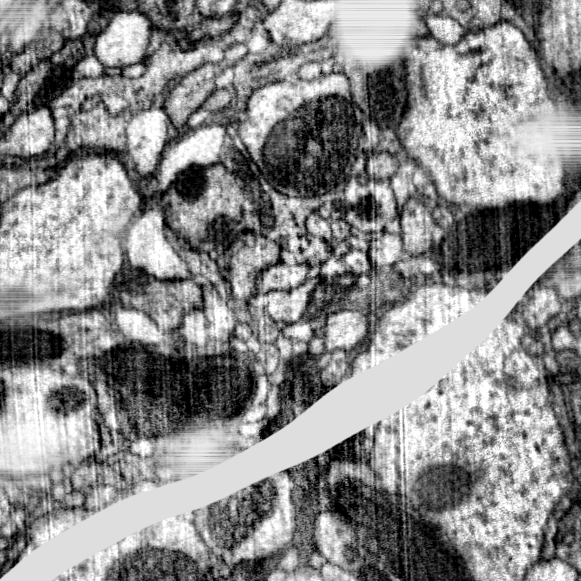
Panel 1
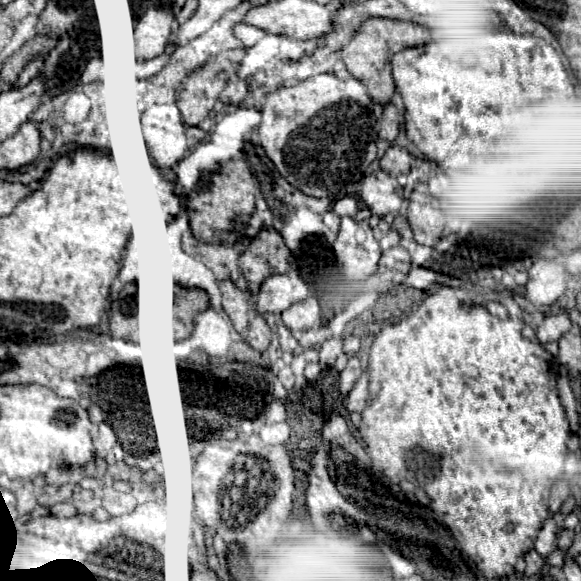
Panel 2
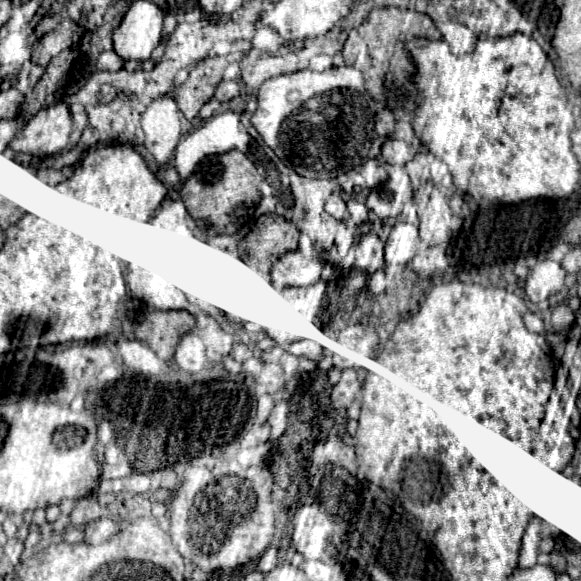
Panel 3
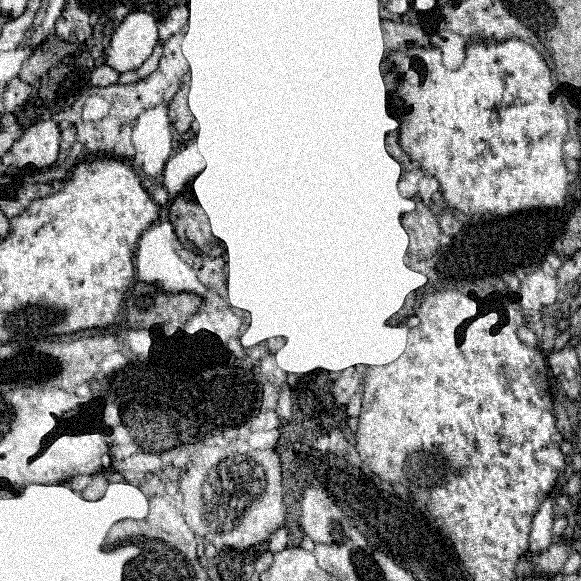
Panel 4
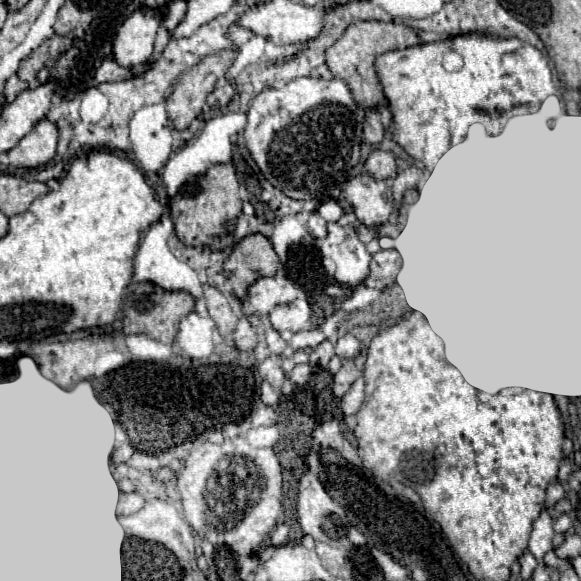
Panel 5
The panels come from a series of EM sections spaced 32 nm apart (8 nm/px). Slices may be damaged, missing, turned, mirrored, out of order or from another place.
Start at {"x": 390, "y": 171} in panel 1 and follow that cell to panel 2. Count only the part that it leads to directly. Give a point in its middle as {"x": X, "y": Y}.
{"x": 397, "y": 160}

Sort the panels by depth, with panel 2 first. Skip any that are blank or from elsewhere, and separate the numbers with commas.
2, 5, 4, 3, 1

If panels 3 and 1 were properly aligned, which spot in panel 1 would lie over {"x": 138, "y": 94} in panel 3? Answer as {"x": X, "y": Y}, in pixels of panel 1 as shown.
{"x": 123, "y": 100}

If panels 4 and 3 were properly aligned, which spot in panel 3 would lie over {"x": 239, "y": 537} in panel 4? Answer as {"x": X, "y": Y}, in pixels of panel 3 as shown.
{"x": 226, "y": 558}

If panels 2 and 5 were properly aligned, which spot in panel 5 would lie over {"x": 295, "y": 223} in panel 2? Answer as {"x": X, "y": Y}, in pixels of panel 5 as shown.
{"x": 279, "y": 225}

